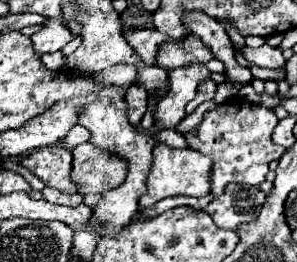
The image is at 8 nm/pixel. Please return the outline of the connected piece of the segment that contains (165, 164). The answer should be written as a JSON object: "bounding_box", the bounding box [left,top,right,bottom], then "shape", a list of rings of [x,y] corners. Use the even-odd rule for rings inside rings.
{"bounding_box":[139,143,211,207],"shape":[[[159,143],[153,151],[155,161],[151,167],[151,173],[147,177],[147,193],[139,199],[139,207],[151,207],[157,201],[165,197],[177,197],[177,195],[189,195],[189,197],[203,197],[209,189],[209,171],[211,171],[211,159],[189,149],[173,149],[165,143]]]}

